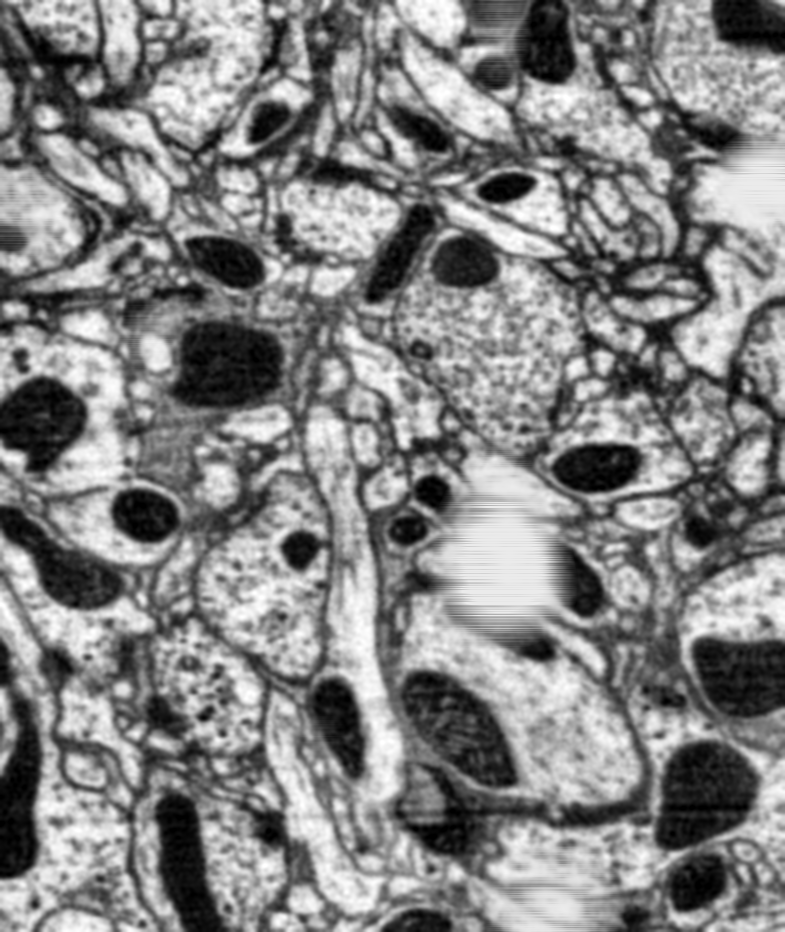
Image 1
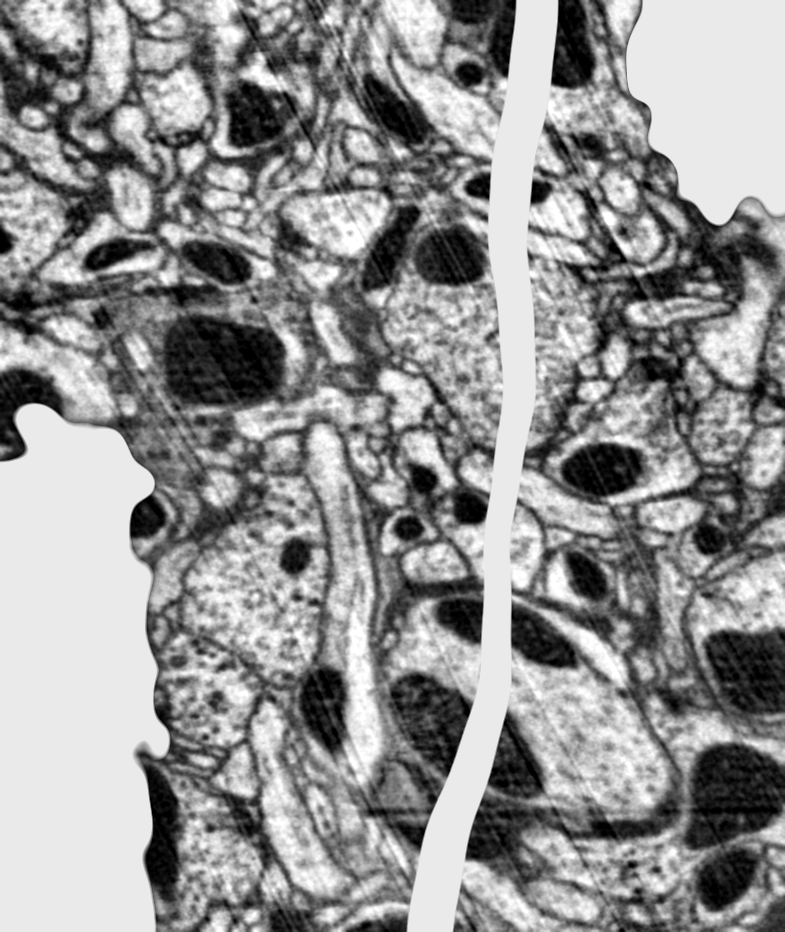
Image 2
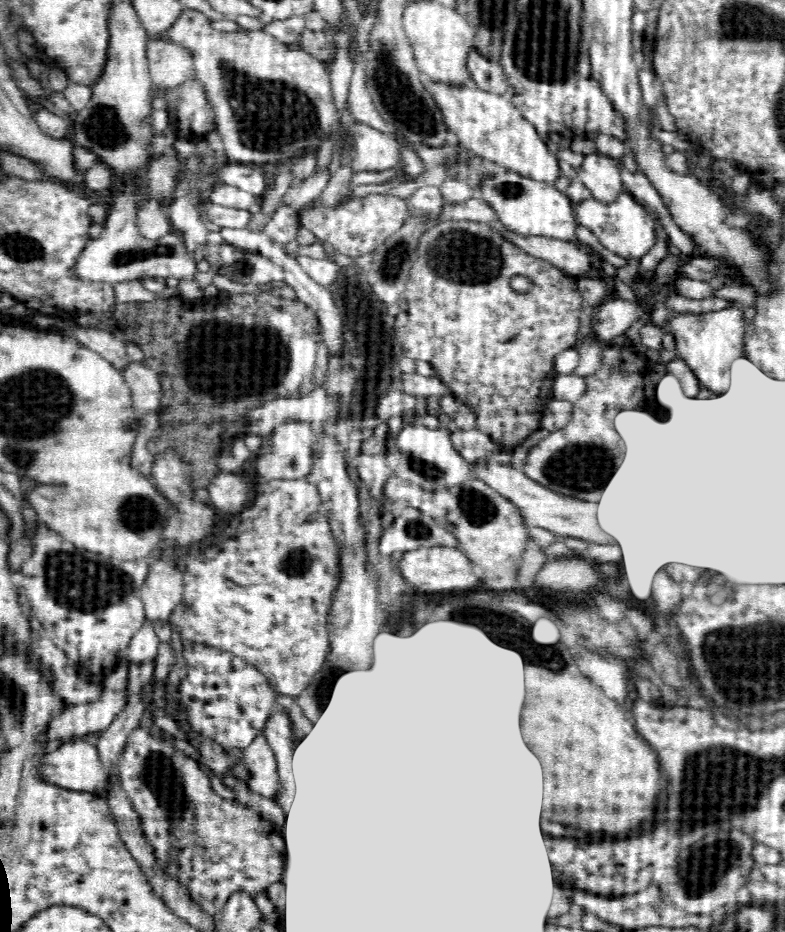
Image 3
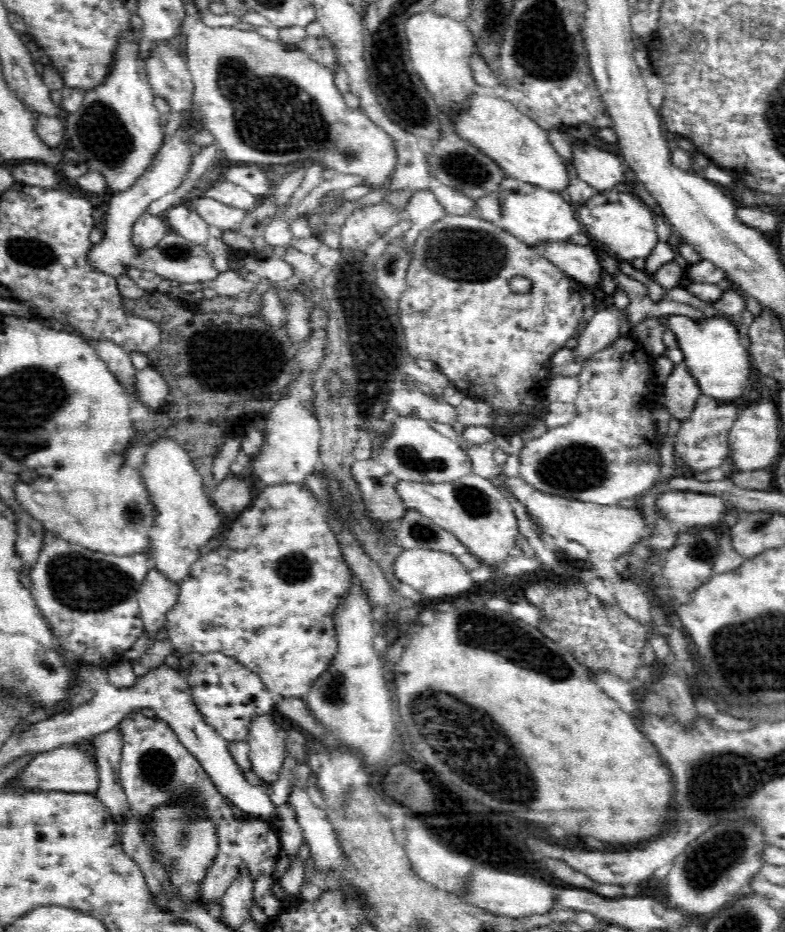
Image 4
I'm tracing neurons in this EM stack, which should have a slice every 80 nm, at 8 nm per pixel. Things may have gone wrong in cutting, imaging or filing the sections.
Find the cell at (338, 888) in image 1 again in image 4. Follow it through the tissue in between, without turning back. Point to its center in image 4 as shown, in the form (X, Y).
(327, 854)

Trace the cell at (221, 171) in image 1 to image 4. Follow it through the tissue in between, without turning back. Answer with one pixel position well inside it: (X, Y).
(247, 177)

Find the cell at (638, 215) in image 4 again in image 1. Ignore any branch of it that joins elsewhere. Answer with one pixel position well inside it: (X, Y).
(622, 246)

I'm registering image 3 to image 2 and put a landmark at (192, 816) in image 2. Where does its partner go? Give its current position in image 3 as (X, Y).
(211, 819)

